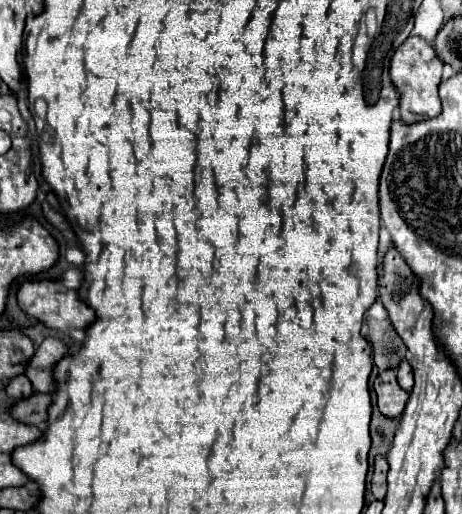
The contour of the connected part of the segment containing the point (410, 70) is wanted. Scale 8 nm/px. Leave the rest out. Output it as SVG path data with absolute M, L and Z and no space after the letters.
M410 35L394 53L390 61L390 79L400 93L400 119L406 123L416 123L432 119L440 113L438 83L442 79L442 61L436 55L436 49L422 37Z

